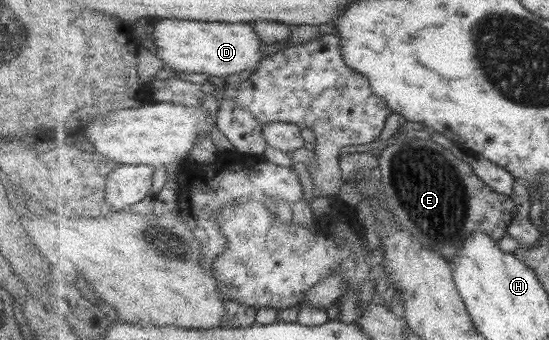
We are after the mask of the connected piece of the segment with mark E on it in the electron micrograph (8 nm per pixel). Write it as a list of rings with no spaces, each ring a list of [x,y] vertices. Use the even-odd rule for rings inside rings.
[[[430,137],[410,144],[389,142],[379,158],[383,179],[381,197],[393,221],[449,262],[475,233],[490,235],[496,242],[508,234],[507,229],[518,210],[516,203],[509,196],[493,191],[471,165],[449,151],[449,147]]]

